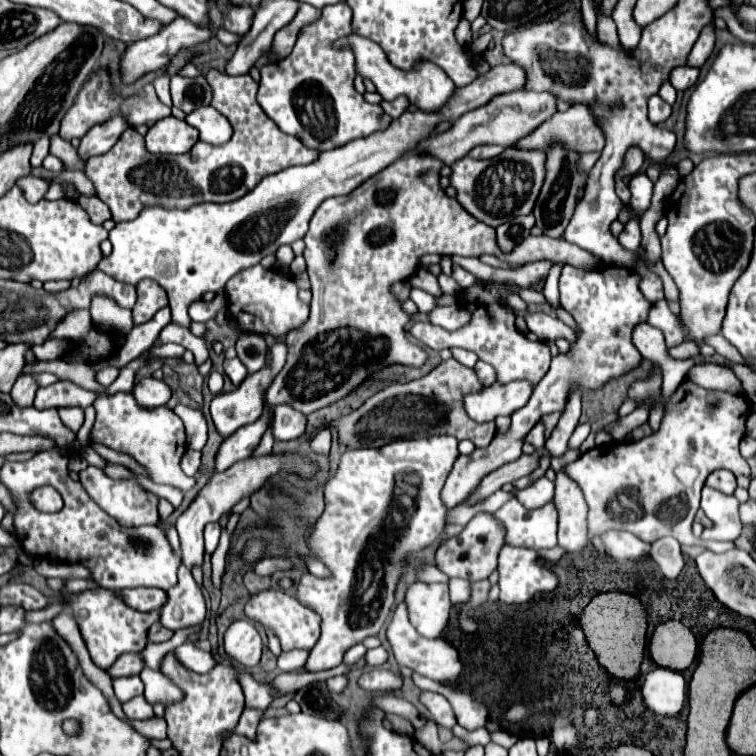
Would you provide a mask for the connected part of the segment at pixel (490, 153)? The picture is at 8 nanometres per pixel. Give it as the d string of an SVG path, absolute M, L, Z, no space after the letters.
M476 146L476 148L472 148L470 152L468 152L468 156L470 158L476 158L476 160L480 160L480 158L494 158L494 156L498 156L500 152L502 152L504 148L500 148L500 146Z

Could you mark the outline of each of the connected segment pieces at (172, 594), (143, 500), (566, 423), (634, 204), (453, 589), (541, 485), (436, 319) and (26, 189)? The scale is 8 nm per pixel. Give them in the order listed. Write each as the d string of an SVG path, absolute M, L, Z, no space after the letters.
M182 564L178 570L178 582L168 590L168 602L160 610L160 624L170 630L180 630L200 624L204 616L206 604L202 602L202 590L192 578L188 566Z
M86 466L80 472L80 482L90 492L90 498L96 504L100 504L100 508L104 512L108 512L110 516L114 516L116 520L120 520L122 524L142 526L142 524L158 524L160 522L158 496L154 496L152 492L144 490L140 484L136 484L136 480L114 480L114 478L106 476L106 472L102 468Z
M580 390L572 392L558 426L554 428L552 436L544 444L544 448L548 450L548 454L552 458L562 458L568 450L568 440L570 440L574 428L578 426L578 418L580 418L580 396L582 396Z
M640 172L636 176L632 176L628 187L630 189L631 199L629 205L640 216L642 212L646 212L650 208L650 198L652 198L652 182L650 178Z
M450 578L450 600L452 604L466 602L470 598L470 580Z
M542 476L540 480L536 480L528 488L524 488L522 492L516 492L516 498L520 500L520 504L524 508L528 508L528 510L540 508L552 496L554 496L554 482L550 482L546 476Z
M450 304L450 306L434 308L428 314L428 320L446 330L456 330L456 328L464 326L470 320L470 316L468 316L468 310L464 310L460 304Z
M20 178L18 186L22 188L22 192L24 192L28 202L38 202L48 192L50 182L42 180L42 178Z

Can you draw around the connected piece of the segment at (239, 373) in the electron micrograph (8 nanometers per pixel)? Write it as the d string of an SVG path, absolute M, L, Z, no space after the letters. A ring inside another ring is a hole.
M232 358L232 360L224 360L224 372L228 374L228 378L232 380L234 386L238 386L244 378L246 378L246 368L244 364L238 360L238 358Z

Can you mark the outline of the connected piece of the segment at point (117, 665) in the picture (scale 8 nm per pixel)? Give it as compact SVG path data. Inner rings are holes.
M124 654L106 672L112 678L118 678L118 676L134 676L134 674L140 674L142 668L144 668L144 662L142 662L142 658L138 654Z

